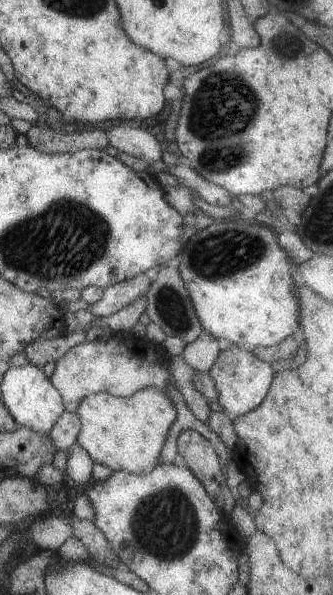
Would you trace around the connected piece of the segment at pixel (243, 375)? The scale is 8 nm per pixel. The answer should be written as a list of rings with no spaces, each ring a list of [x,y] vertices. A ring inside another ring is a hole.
[[[236,344],[221,351],[208,372],[218,390],[216,406],[220,409],[224,408],[226,410],[224,413],[234,418],[247,414],[263,402],[275,374],[271,364],[261,360],[252,349]]]

